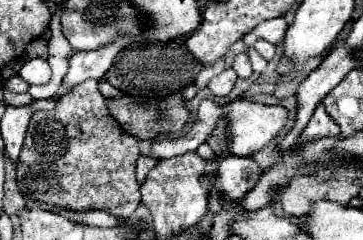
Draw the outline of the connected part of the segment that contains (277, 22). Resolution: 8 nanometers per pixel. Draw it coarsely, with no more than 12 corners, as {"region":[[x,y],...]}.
{"region":[[272,18],[242,38],[252,48],[258,38],[276,46],[284,40],[286,18]]}

